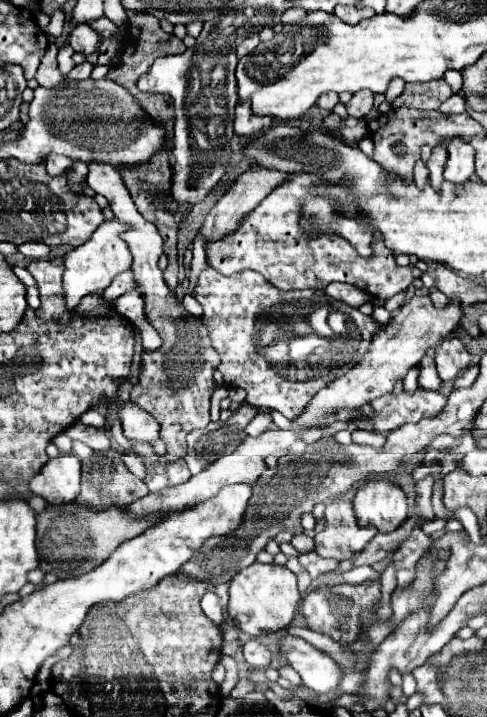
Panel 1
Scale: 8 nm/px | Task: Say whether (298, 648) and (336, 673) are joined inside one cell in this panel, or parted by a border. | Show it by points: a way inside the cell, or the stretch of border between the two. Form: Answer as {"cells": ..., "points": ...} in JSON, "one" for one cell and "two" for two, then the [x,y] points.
{"cells":"one","points":[[311,653]]}

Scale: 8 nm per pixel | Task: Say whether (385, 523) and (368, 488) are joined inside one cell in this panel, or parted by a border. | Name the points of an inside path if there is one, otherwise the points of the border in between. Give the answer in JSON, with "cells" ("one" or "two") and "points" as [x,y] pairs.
{"cells":"one","points":[[378,521]]}

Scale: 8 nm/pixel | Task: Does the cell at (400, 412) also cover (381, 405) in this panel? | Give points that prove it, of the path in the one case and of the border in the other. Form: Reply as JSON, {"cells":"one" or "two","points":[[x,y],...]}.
{"cells":"one","points":[[392,399]]}

